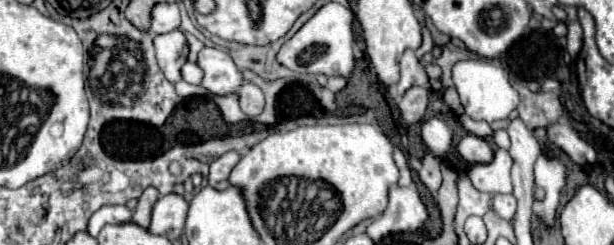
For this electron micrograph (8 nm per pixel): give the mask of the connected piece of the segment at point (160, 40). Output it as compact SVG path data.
M175 29L171 33L155 35L153 45L155 45L155 55L159 61L159 67L165 73L165 77L171 83L181 81L181 65L187 61L187 53L189 53L185 35L179 29Z

